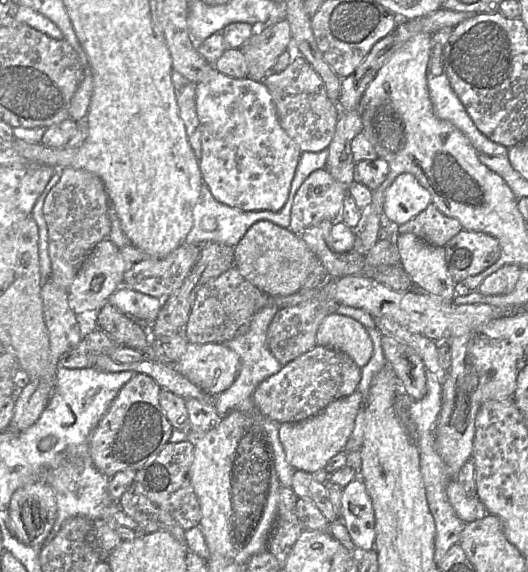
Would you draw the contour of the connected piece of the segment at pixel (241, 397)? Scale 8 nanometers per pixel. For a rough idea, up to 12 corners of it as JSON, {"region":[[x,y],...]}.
{"region":[[266,305],[244,334],[223,343],[240,369],[228,389],[212,395],[221,418],[259,411],[252,399],[282,369],[267,345],[279,308]]}

